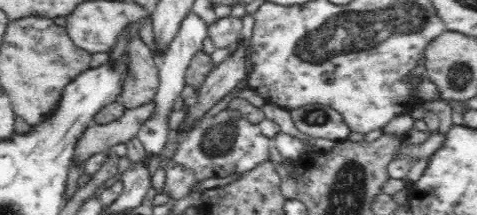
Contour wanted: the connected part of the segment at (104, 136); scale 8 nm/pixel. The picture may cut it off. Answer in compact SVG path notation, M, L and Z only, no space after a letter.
M149 101L134 109L124 109L121 118L107 124L91 124L75 144L71 165L83 164L94 154L103 153L115 144L126 143L135 137L139 128L153 116L155 103Z

